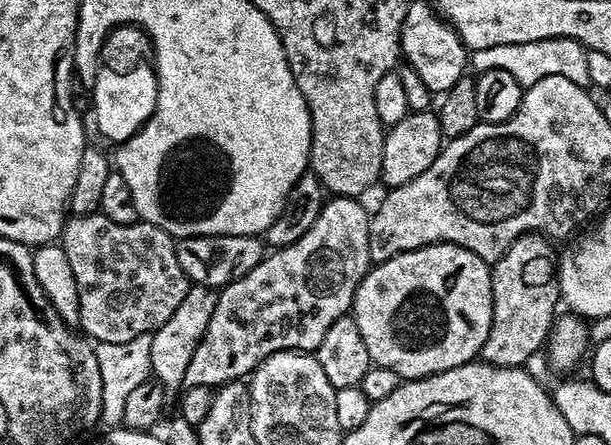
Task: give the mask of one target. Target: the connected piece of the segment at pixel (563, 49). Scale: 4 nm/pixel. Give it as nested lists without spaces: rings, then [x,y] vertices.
[[[549,38],[541,42],[521,42],[517,46],[489,46],[489,50],[477,50],[471,52],[469,64],[476,73],[488,72],[489,70],[505,70],[508,74],[513,74],[517,82],[526,90],[541,78],[550,76],[560,76],[569,78],[569,82],[591,84],[589,78],[589,62],[587,61],[588,49],[569,38]]]

